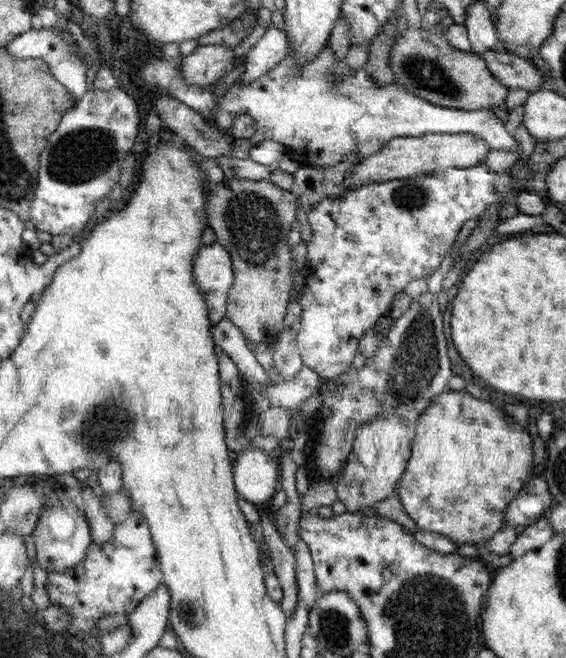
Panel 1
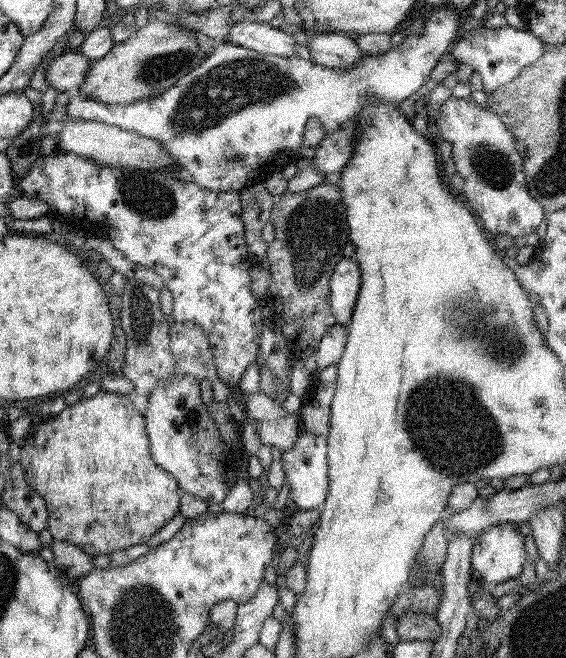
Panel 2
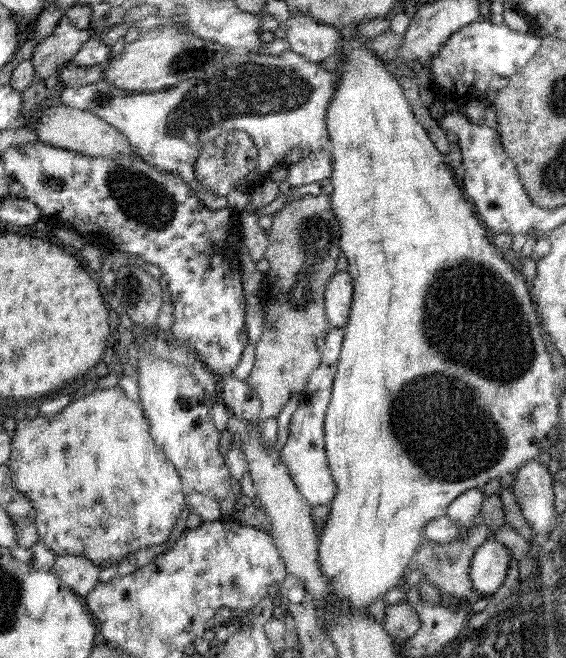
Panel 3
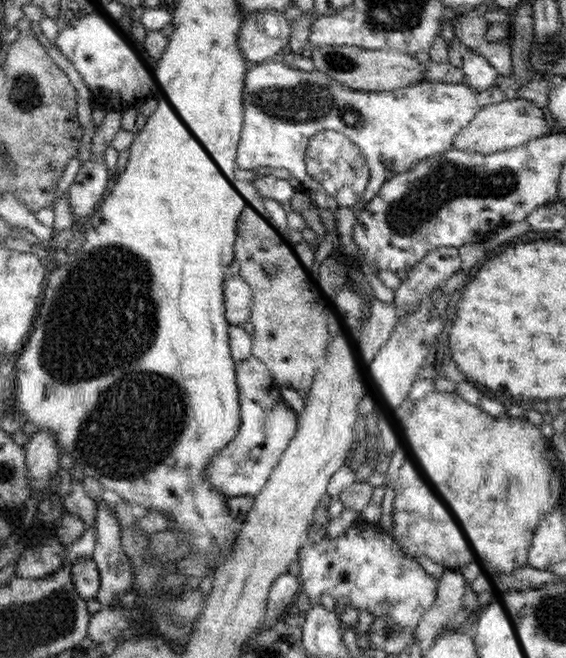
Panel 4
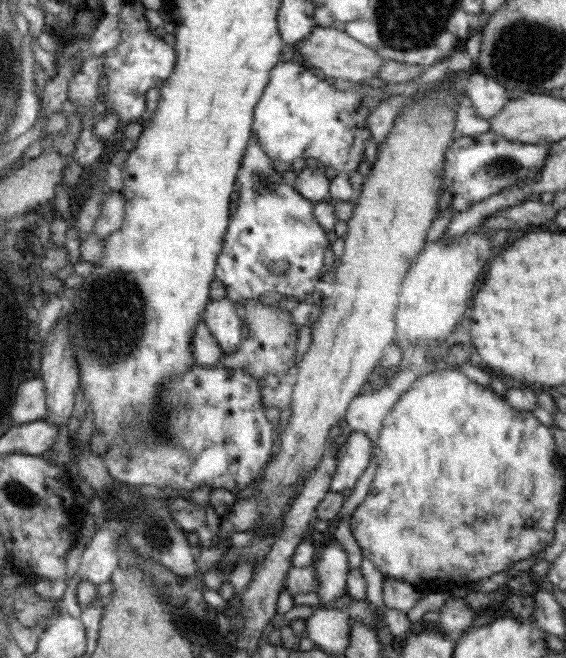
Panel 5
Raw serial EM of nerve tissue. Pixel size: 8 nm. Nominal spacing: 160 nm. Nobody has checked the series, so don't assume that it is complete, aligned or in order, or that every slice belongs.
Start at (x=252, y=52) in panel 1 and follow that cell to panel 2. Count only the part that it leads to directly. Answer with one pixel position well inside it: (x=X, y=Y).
(x=267, y=40)

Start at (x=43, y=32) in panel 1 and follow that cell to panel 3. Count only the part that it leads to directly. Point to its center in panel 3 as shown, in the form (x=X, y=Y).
(x=483, y=56)

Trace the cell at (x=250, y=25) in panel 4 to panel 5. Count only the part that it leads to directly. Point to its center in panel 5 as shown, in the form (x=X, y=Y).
(x=295, y=15)

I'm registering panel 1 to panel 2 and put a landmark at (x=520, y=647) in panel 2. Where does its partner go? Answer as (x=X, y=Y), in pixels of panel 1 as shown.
(x=45, y=647)

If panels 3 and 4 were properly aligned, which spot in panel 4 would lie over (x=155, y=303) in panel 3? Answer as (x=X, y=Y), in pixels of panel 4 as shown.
(x=397, y=312)

